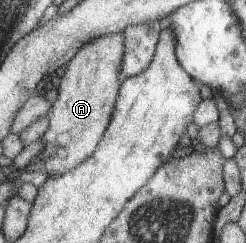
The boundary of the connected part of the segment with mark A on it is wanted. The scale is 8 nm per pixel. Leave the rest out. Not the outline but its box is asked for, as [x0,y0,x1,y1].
[26,33,125,175]

